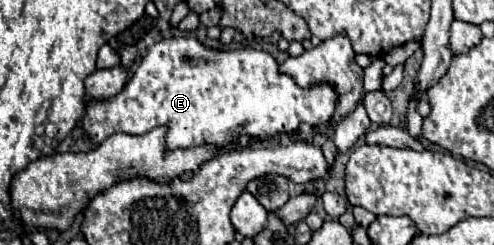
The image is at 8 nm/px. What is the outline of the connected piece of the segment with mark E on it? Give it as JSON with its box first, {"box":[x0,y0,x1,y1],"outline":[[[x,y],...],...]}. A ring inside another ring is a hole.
{"box":[84,38,336,150],"outline":[[[166,38],[148,48],[142,64],[134,72],[126,88],[108,100],[92,100],[86,104],[84,114],[84,134],[100,144],[106,136],[114,132],[126,134],[146,134],[156,126],[168,126],[166,144],[170,150],[192,148],[200,144],[228,144],[232,138],[250,134],[254,138],[274,136],[276,132],[296,132],[300,122],[320,124],[330,122],[336,108],[336,92],[328,84],[300,88],[290,76],[278,72],[278,62],[262,50],[242,48],[232,52],[210,50],[196,42],[194,38]]]}

